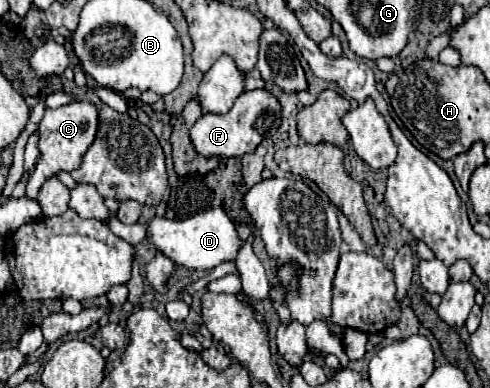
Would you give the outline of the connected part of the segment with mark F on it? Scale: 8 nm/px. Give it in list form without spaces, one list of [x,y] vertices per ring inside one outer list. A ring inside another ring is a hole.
[[[255,89],[255,91],[245,91],[237,97],[235,105],[225,113],[225,115],[211,115],[205,113],[191,129],[191,143],[195,147],[195,151],[203,157],[243,157],[245,153],[253,153],[257,149],[257,145],[271,137],[281,125],[281,105],[277,103],[275,95],[267,89]]]

